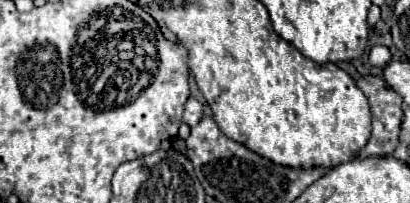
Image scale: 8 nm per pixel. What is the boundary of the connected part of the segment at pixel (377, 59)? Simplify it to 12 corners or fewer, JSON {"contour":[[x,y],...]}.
{"contour":[[373,45],[369,51],[369,63],[385,67],[391,53],[385,45]]}

